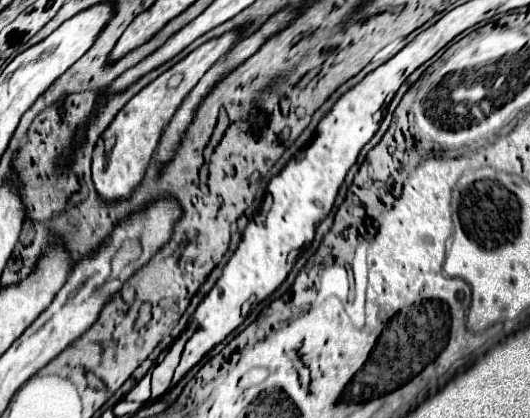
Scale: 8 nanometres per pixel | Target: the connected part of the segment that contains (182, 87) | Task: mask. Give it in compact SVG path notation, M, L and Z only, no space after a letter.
M227 32L219 38L213 38L205 44L201 44L197 50L187 54L183 60L179 60L175 66L171 66L167 72L163 72L157 80L153 80L149 86L145 86L139 94L135 94L127 106L115 116L115 120L109 124L109 128L101 134L93 148L93 182L101 198L105 200L117 200L117 198L129 198L133 188L141 182L155 150L161 140L163 130L171 122L175 110L179 110L179 104L185 100L185 96L195 88L195 84L203 78L203 74L225 54L231 50L231 46L237 42L237 32Z

